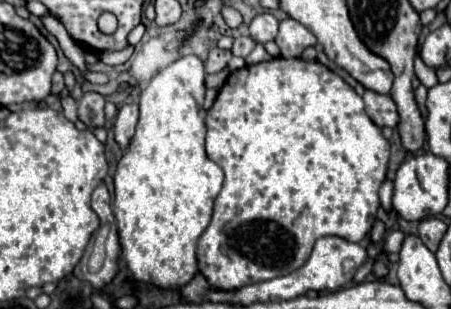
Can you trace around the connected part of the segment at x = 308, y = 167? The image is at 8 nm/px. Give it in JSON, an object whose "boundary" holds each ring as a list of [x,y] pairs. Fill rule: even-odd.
{"boundary":[[[275,58],[271,62],[261,62],[253,66],[245,66],[237,72],[231,72],[227,78],[225,86],[219,90],[219,96],[213,104],[213,108],[207,112],[207,138],[205,138],[205,150],[209,160],[217,162],[221,170],[225,172],[225,182],[215,198],[215,208],[213,208],[213,220],[209,228],[201,234],[199,244],[197,244],[197,266],[199,272],[209,280],[213,288],[219,290],[235,290],[251,282],[261,282],[261,280],[271,280],[277,276],[285,276],[297,268],[301,268],[315,244],[317,238],[323,236],[339,236],[349,242],[361,242],[373,222],[375,214],[379,208],[379,186],[385,180],[387,174],[387,160],[389,160],[389,142],[383,138],[381,128],[371,122],[371,118],[363,110],[363,100],[361,96],[335,72],[331,72],[327,66],[319,62],[305,62],[299,58]]]}

